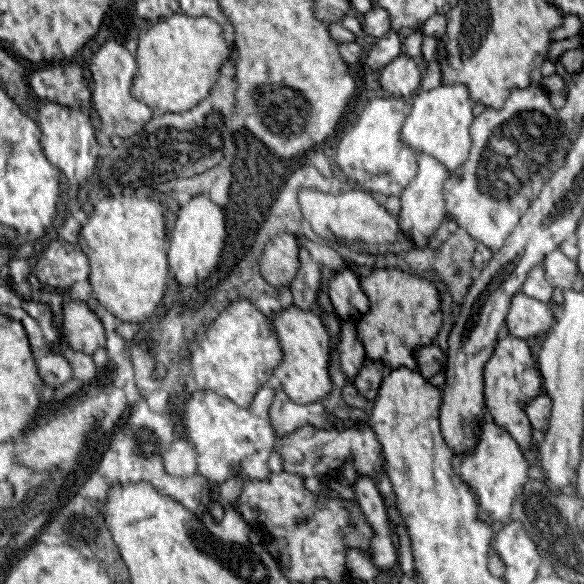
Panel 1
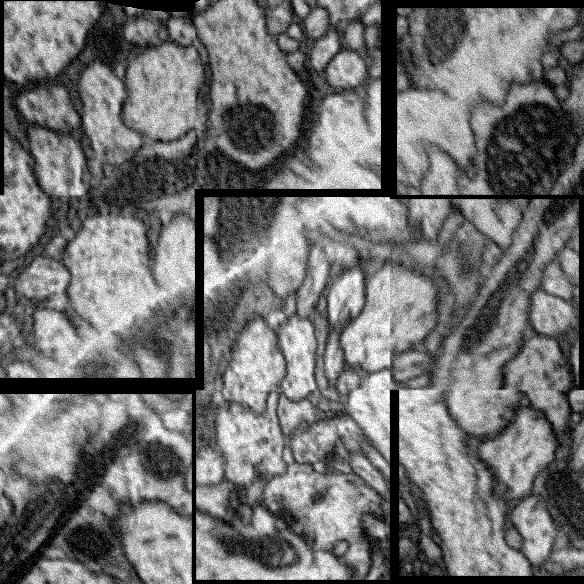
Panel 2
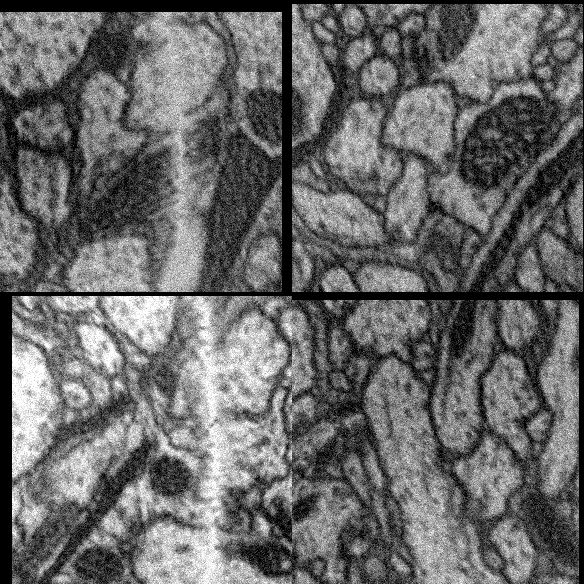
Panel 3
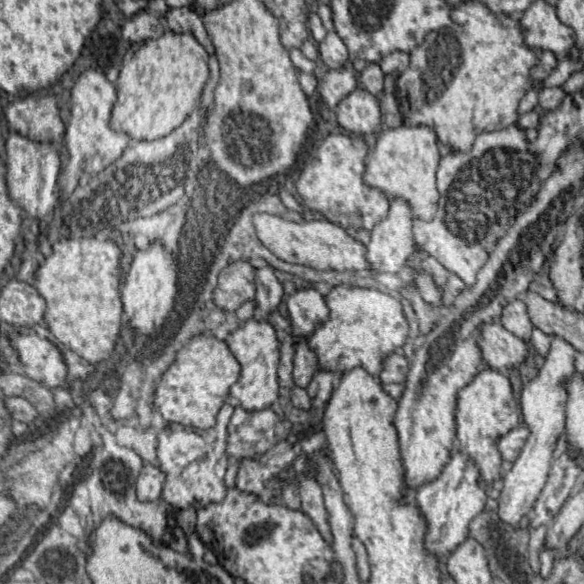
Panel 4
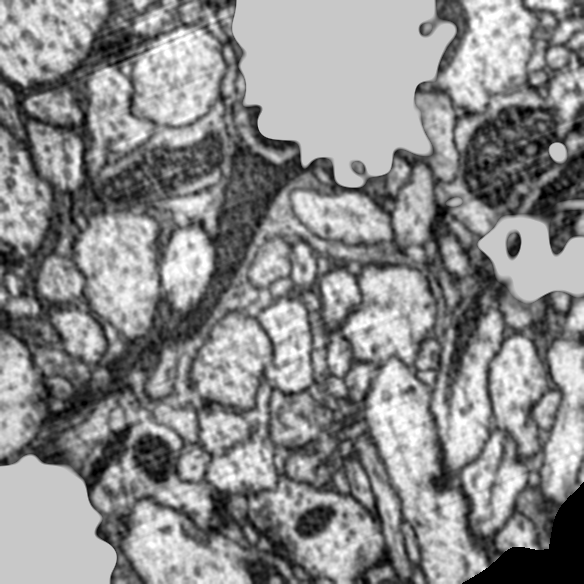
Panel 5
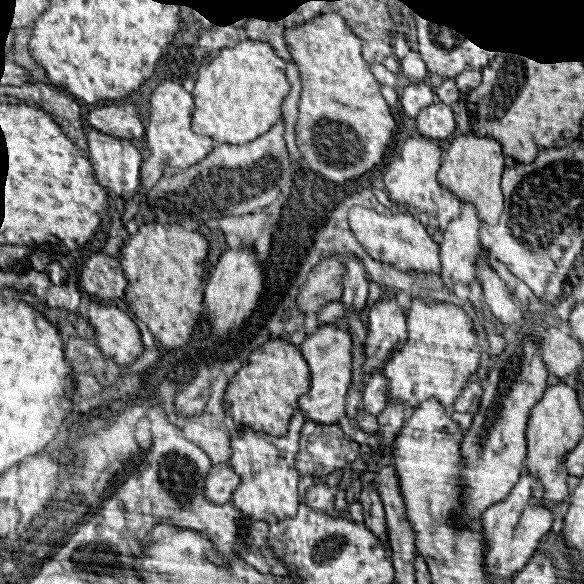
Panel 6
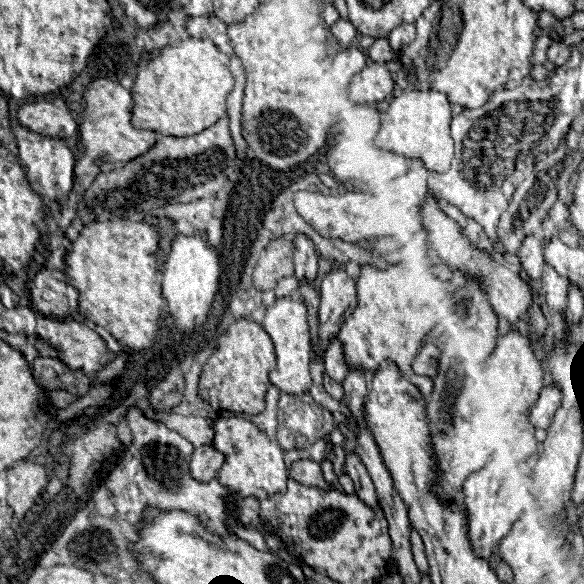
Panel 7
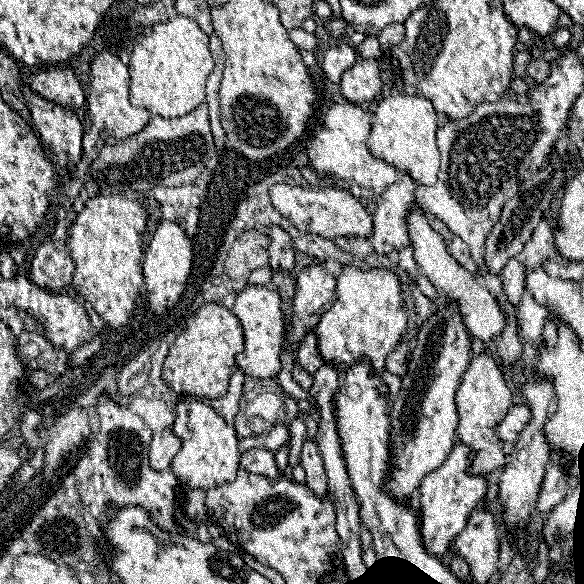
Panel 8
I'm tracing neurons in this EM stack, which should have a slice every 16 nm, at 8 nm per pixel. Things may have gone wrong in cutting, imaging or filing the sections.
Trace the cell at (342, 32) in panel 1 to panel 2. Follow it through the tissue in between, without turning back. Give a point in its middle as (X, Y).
(285, 43)

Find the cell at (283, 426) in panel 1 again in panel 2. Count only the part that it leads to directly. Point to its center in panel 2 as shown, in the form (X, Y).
(291, 415)

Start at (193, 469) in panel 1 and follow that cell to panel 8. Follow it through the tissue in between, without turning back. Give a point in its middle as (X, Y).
(164, 447)

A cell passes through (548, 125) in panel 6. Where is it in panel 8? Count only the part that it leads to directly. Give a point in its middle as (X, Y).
(461, 52)

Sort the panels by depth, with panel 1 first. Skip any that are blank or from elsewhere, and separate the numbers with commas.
1, 2, 3, 4, 5, 6, 7, 8

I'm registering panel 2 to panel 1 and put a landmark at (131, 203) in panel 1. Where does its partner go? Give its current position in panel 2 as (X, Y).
(116, 221)

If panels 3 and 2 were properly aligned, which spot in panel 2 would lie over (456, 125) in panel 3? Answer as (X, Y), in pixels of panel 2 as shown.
(473, 128)

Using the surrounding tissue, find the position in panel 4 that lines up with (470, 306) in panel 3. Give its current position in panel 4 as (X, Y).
(454, 331)

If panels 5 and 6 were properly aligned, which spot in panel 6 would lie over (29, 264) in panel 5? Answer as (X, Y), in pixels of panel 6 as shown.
(75, 257)

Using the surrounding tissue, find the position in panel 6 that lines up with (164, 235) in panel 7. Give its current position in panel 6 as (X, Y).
(214, 248)

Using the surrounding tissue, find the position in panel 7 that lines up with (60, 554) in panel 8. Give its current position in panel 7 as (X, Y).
(95, 562)

